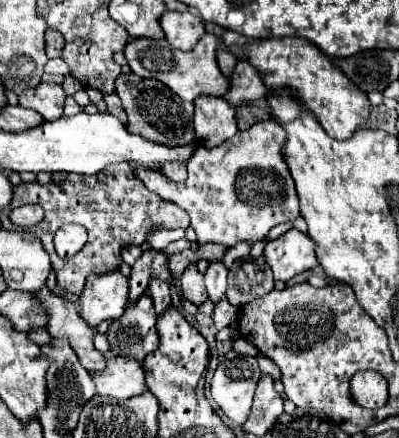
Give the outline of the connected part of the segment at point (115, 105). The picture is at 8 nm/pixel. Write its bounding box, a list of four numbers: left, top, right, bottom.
[103,92,127,122]

